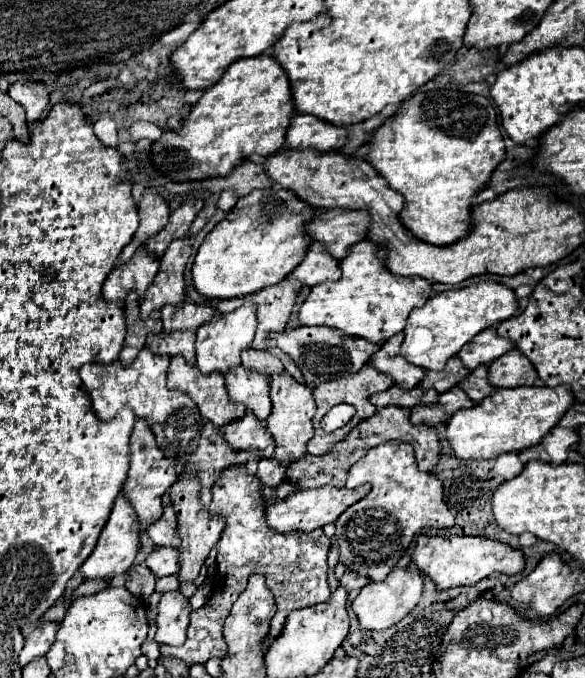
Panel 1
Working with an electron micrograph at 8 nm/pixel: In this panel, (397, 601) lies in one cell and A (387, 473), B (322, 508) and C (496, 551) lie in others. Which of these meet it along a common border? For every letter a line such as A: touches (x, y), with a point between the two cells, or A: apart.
A: touches (385, 577)
B: apart
C: touches (419, 569)

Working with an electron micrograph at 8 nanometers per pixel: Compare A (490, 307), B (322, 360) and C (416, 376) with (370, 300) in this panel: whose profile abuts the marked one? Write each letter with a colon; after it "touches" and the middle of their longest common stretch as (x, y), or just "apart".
A: touches (413, 309)
B: touches (342, 332)
C: touches (392, 336)

